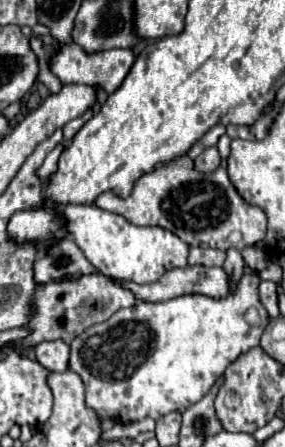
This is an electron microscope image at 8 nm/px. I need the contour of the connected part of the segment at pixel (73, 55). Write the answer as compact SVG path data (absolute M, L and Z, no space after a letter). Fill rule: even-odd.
M71 42L71 44L57 44L53 48L49 68L61 80L61 84L87 84L87 86L95 86L111 94L121 86L123 78L127 76L129 68L133 66L133 60L135 58L131 50L115 48L115 50L101 50L101 52L87 54L79 44Z

